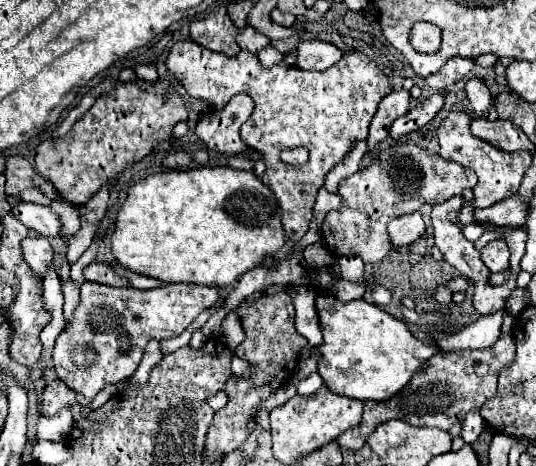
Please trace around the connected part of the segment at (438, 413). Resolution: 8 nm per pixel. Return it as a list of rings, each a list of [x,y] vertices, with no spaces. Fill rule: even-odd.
[[[505,314],[503,318],[505,328],[501,328],[501,336],[495,342],[495,346],[487,350],[461,350],[461,352],[439,352],[433,358],[429,358],[421,370],[409,380],[399,396],[393,396],[385,402],[365,402],[363,404],[363,418],[357,428],[351,428],[345,432],[337,442],[341,448],[359,450],[367,436],[381,424],[391,418],[399,418],[413,426],[431,426],[439,430],[449,430],[453,424],[463,422],[463,418],[471,410],[479,410],[489,398],[497,392],[497,376],[503,368],[511,366],[515,360],[515,340],[513,340],[513,324],[515,316]]]

